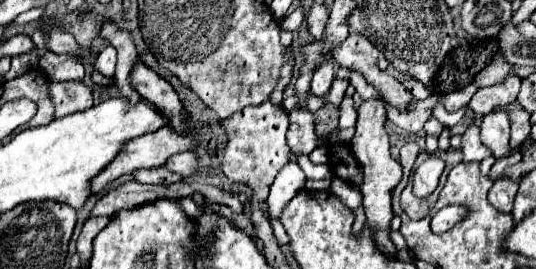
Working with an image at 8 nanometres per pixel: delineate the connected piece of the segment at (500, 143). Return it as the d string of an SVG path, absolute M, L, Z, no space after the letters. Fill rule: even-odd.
M490 112L490 114L486 114L482 124L480 124L480 138L482 138L482 144L486 144L486 148L492 150L494 158L510 156L512 148L510 148L510 120L508 120L508 116L504 112Z

